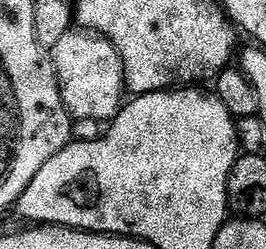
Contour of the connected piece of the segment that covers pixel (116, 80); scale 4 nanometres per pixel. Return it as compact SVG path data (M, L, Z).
M73 29L54 45L50 54L64 107L73 120L89 119L92 123L104 125L116 118L125 102L126 88L122 57L118 57L118 49L114 49L109 39L91 31Z

